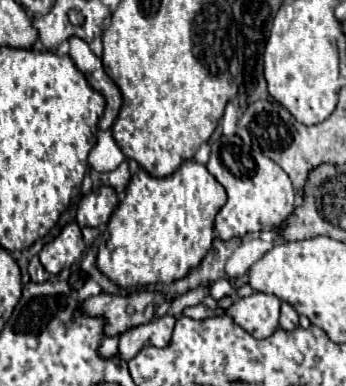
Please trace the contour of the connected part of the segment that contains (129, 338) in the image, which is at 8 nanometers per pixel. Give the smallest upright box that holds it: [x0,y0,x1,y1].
[118,316,176,360]

